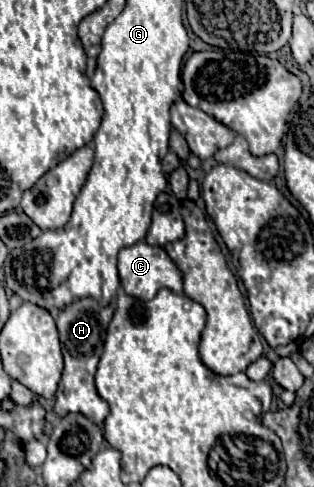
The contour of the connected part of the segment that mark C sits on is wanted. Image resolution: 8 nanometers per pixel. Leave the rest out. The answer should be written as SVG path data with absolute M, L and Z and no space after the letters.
M136 242L126 246L118 254L118 272L122 280L122 288L140 300L152 300L160 288L170 288L176 294L182 294L182 274L176 262L168 258L166 250L160 246L148 246L146 242Z

